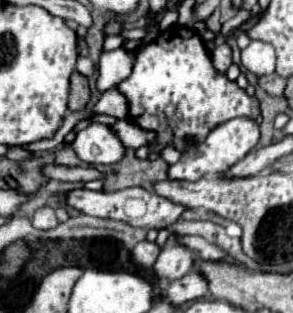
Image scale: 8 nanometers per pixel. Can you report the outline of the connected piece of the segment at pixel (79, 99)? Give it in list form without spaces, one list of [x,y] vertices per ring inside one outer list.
[[[79,72],[71,74],[71,92],[69,92],[69,110],[83,110],[89,102],[89,84],[87,78]]]

